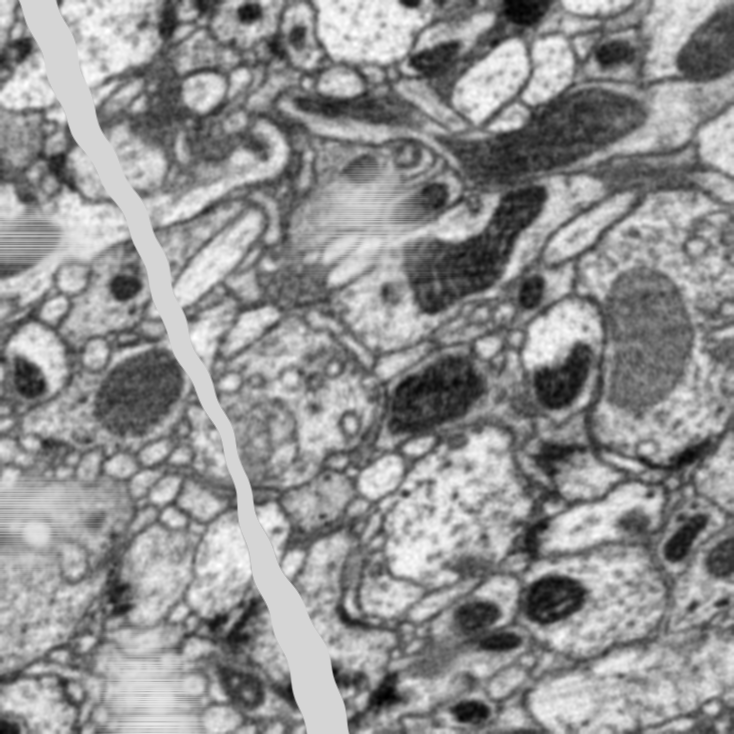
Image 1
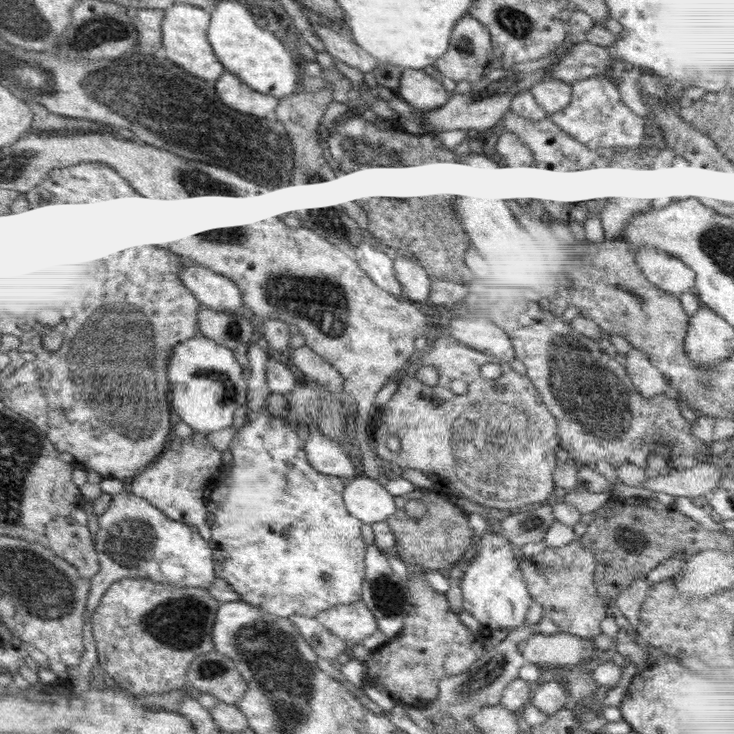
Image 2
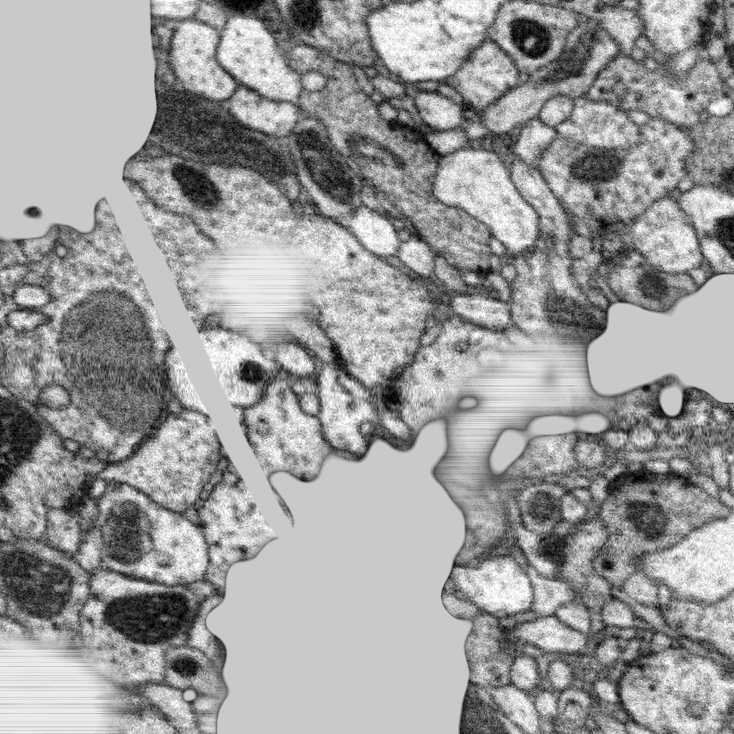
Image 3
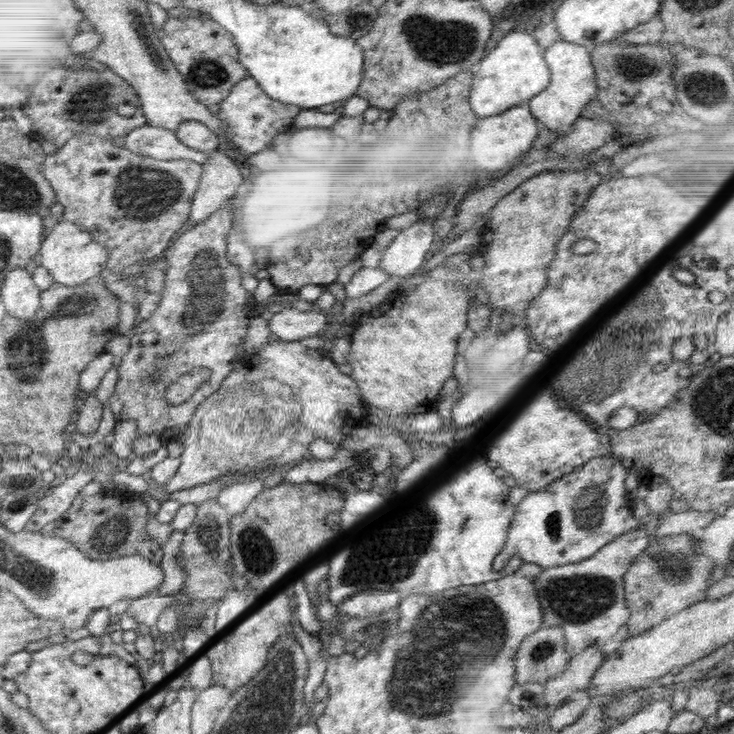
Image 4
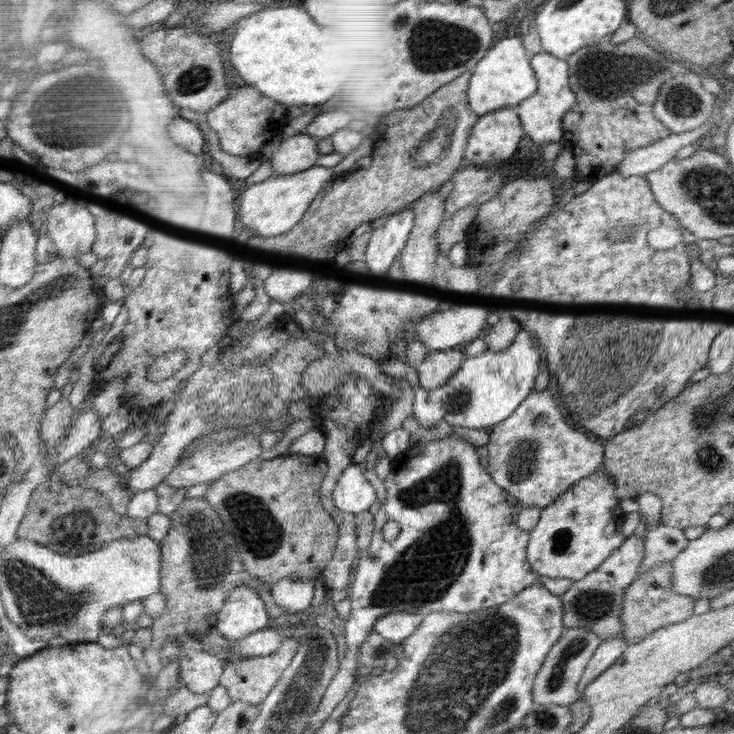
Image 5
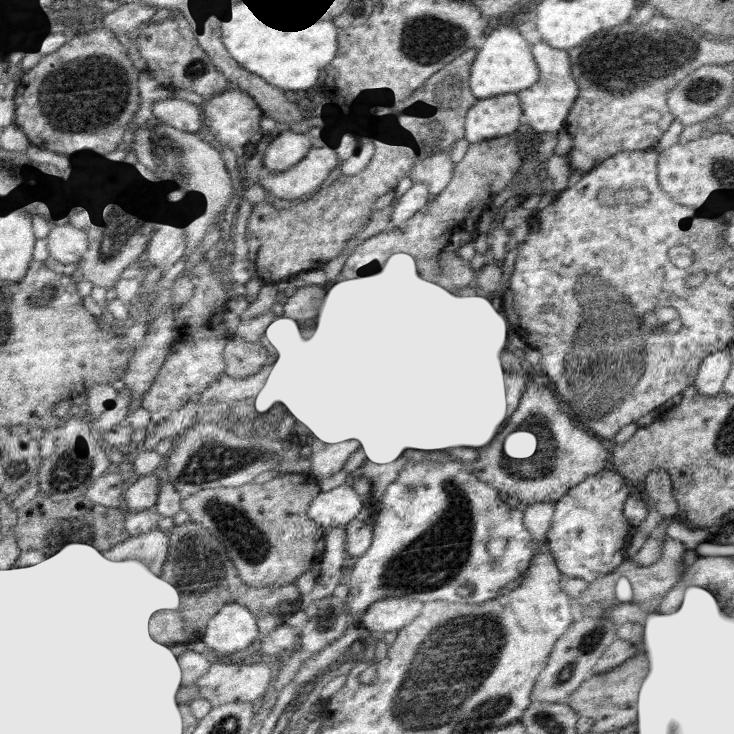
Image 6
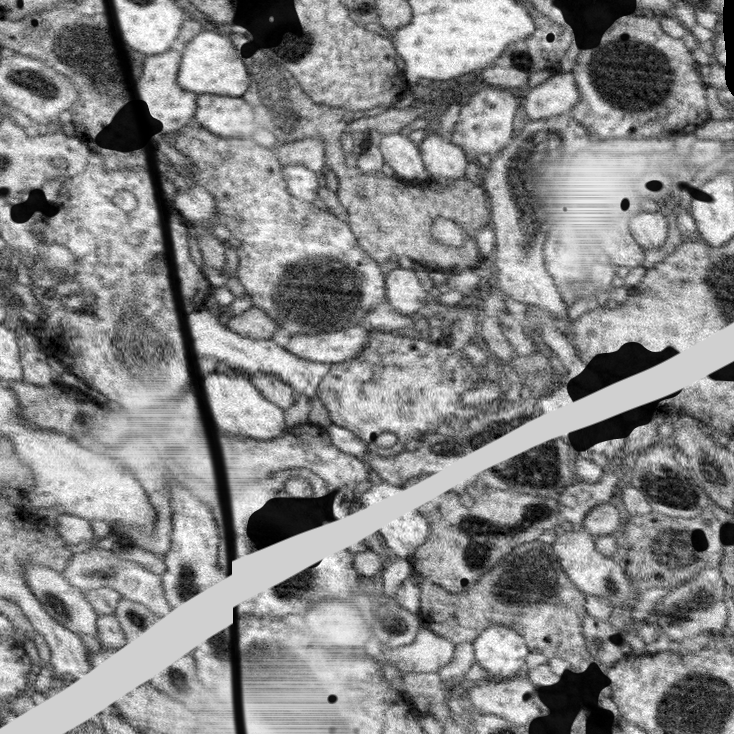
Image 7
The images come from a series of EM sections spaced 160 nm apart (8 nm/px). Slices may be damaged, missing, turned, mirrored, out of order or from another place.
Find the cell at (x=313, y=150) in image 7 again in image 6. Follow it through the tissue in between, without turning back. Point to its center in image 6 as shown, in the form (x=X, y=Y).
(x=437, y=171)

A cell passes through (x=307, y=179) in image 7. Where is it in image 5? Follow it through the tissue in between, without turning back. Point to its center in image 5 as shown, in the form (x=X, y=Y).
(x=388, y=242)

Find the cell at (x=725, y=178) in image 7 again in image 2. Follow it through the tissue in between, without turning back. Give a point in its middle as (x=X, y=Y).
(x=708, y=339)

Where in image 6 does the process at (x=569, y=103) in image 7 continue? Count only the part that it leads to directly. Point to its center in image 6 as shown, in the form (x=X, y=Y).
(x=178, y=113)

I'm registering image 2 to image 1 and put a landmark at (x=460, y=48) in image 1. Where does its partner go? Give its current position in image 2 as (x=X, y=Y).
(x=293, y=23)

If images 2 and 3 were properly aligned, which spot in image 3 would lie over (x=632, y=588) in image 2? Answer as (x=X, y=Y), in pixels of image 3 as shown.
(x=641, y=569)

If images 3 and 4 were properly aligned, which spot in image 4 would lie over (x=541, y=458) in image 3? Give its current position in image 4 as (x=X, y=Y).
(x=216, y=468)

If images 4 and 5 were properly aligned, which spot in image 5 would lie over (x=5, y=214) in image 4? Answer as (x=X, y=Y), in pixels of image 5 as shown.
(x=7, y=188)

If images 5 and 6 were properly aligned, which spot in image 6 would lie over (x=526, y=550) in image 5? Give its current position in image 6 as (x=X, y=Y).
(x=528, y=546)

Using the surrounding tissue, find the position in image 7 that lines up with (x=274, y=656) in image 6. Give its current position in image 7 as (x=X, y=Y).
(x=457, y=666)

